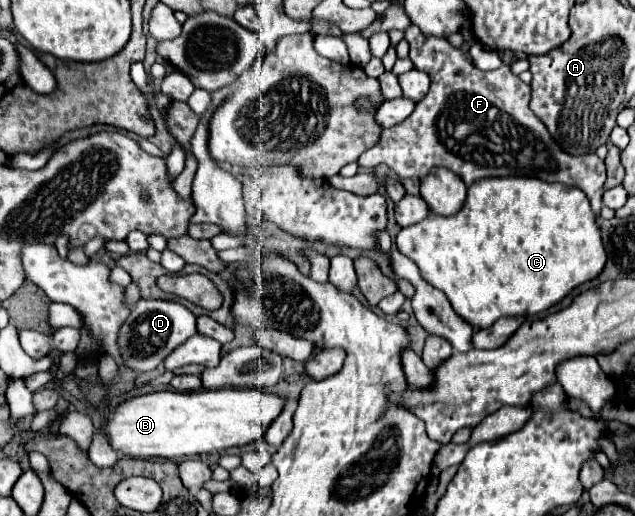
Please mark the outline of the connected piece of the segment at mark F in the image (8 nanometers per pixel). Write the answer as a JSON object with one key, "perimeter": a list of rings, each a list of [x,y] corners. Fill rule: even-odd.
{"perimeter":[[[414,25],[408,27],[406,39],[410,43],[410,59],[416,65],[416,69],[422,69],[430,75],[430,91],[428,95],[416,103],[416,109],[404,123],[398,123],[396,127],[384,129],[382,139],[378,145],[374,145],[370,151],[360,155],[358,165],[372,169],[376,165],[388,165],[390,169],[398,171],[400,177],[426,177],[434,167],[444,167],[454,171],[468,187],[486,177],[538,177],[542,181],[558,181],[570,187],[578,187],[586,193],[590,199],[592,211],[598,215],[602,207],[602,193],[604,193],[604,161],[600,161],[596,155],[582,155],[572,157],[564,155],[560,147],[550,139],[548,129],[536,115],[532,115],[528,103],[530,103],[530,87],[522,83],[516,75],[512,75],[510,65],[502,65],[496,71],[480,71],[472,67],[460,51],[456,51],[446,39],[428,39],[416,29]]]}

